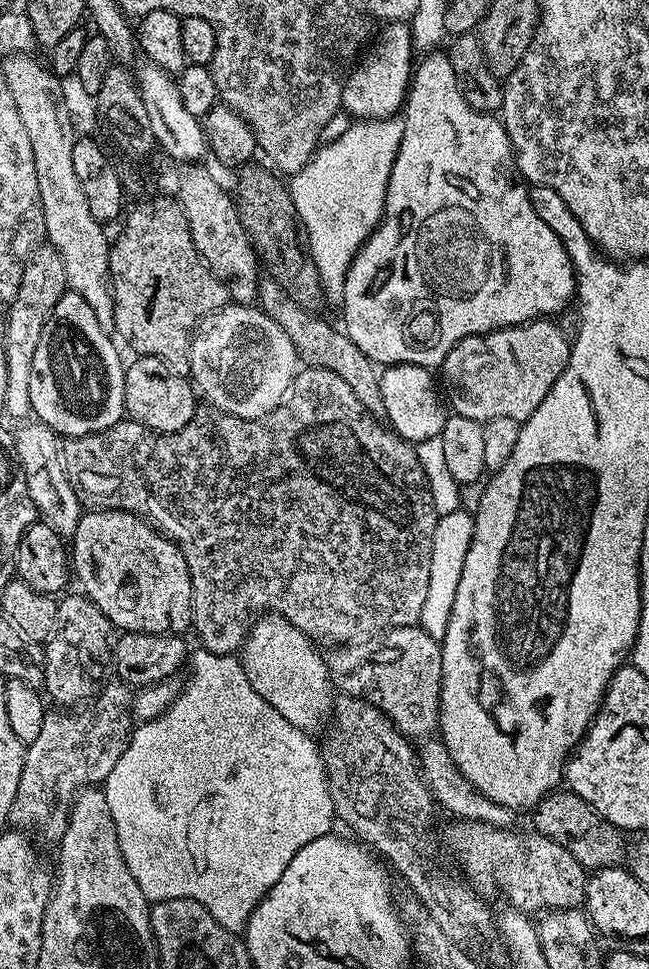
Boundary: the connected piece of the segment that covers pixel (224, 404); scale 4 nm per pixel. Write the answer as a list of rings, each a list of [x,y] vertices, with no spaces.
[[[235,302],[211,312],[196,325],[188,361],[191,383],[211,407],[251,420],[270,414],[284,403],[298,371],[290,334],[259,307]]]

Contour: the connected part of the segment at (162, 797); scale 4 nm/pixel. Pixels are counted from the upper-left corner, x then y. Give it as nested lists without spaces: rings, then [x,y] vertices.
[[[196,650],[196,651],[193,651],[193,652],[192,652],[192,653],[191,653],[191,656],[190,656],[190,668],[191,668],[191,664],[192,664],[192,676],[193,676],[193,680],[192,680],[192,681],[191,681],[191,680],[190,680],[190,679],[189,679],[189,680],[188,680],[188,681],[187,681],[187,683],[185,683],[185,686],[184,686],[184,691],[183,691],[183,692],[182,692],[182,694],[181,694],[181,696],[180,696],[180,697],[178,697],[178,698],[177,698],[177,700],[176,700],[176,701],[174,701],[174,702],[173,702],[173,703],[172,703],[172,704],[171,704],[171,705],[169,705],[169,707],[168,707],[168,708],[165,708],[165,710],[164,710],[164,711],[163,711],[163,712],[162,712],[162,713],[161,713],[161,715],[160,715],[160,716],[156,716],[156,717],[155,717],[155,718],[153,718],[153,720],[145,720],[145,721],[143,721],[143,722],[140,722],[140,723],[137,723],[137,724],[136,724],[136,725],[135,725],[135,727],[133,727],[133,729],[132,729],[132,736],[131,736],[131,739],[130,739],[130,740],[129,740],[129,741],[128,741],[128,745],[127,745],[127,746],[126,746],[126,750],[124,750],[124,751],[123,751],[123,752],[122,752],[122,756],[121,756],[121,757],[120,757],[120,759],[119,759],[119,760],[118,760],[118,763],[117,763],[117,764],[116,764],[116,765],[114,765],[114,770],[110,770],[110,774],[109,774],[109,775],[108,775],[108,776],[107,776],[107,777],[106,777],[106,779],[105,779],[105,780],[104,780],[104,783],[103,783],[103,785],[102,785],[102,791],[103,791],[103,793],[104,793],[104,797],[105,797],[105,798],[106,798],[106,806],[110,806],[110,814],[111,814],[111,815],[112,815],[112,817],[113,817],[113,818],[114,818],[114,830],[118,830],[118,846],[122,846],[122,858],[126,858],[126,866],[130,866],[130,874],[134,874],[134,882],[138,882],[138,890],[142,890],[142,894],[143,894],[143,895],[144,895],[144,896],[145,896],[145,898],[146,898],[146,899],[147,899],[147,900],[149,900],[149,902],[155,902],[155,901],[157,901],[157,900],[169,900],[169,899],[170,899],[170,898],[190,898],[190,899],[191,899],[191,900],[193,900],[193,901],[194,901],[194,902],[198,902],[198,903],[199,903],[199,904],[201,904],[201,905],[202,905],[202,906],[206,906],[206,910],[210,910],[210,914],[211,914],[211,915],[212,915],[212,916],[213,916],[213,918],[215,918],[215,919],[216,919],[216,921],[218,921],[218,922],[219,922],[219,923],[220,923],[220,924],[221,924],[221,925],[222,925],[222,926],[226,926],[226,930],[230,930],[230,931],[231,931],[231,932],[234,932],[234,933],[239,933],[239,932],[240,932],[240,931],[241,931],[241,930],[243,930],[243,928],[244,928],[244,927],[245,927],[245,926],[246,926],[246,925],[247,925],[247,924],[248,924],[248,919],[249,919],[249,918],[250,918],[250,914],[251,914],[251,913],[252,913],[252,912],[253,912],[253,910],[254,910],[254,909],[256,909],[256,908],[257,908],[257,906],[259,906],[259,905],[260,905],[260,903],[261,903],[261,902],[262,902],[262,898],[263,898],[263,897],[264,897],[264,896],[267,896],[267,895],[268,895],[268,892],[269,892],[269,891],[270,891],[270,889],[271,889],[271,888],[272,888],[272,887],[273,887],[273,886],[274,886],[274,882],[278,882],[278,878],[282,878],[282,870],[286,870],[286,866],[290,866],[290,858],[294,858],[294,854],[298,854],[298,850],[299,850],[299,849],[300,849],[300,848],[301,848],[301,847],[302,847],[302,846],[306,846],[306,845],[307,845],[307,844],[309,844],[309,843],[310,843],[310,842],[314,842],[314,838],[322,838],[322,837],[323,837],[323,836],[326,836],[326,835],[329,835],[329,833],[331,833],[331,832],[332,832],[332,831],[333,831],[333,828],[332,828],[332,824],[333,824],[333,825],[334,825],[334,813],[333,813],[333,811],[332,811],[332,799],[331,799],[331,798],[330,798],[330,790],[329,790],[329,789],[328,789],[328,776],[327,776],[327,775],[326,775],[326,773],[325,773],[325,772],[324,772],[324,758],[323,758],[323,755],[322,755],[322,752],[321,752],[321,749],[320,749],[320,748],[319,748],[319,747],[318,747],[318,744],[317,744],[317,741],[316,741],[316,744],[315,744],[315,742],[314,742],[314,741],[312,741],[312,740],[315,740],[315,739],[313,739],[313,737],[312,737],[312,736],[311,736],[311,735],[309,735],[309,733],[307,733],[307,732],[304,732],[304,731],[303,731],[303,730],[302,730],[302,729],[301,729],[301,728],[295,728],[295,727],[294,727],[294,726],[290,726],[290,722],[286,722],[286,718],[282,718],[282,714],[278,714],[278,710],[274,710],[274,706],[270,706],[270,702],[266,702],[266,698],[262,698],[262,694],[258,694],[258,690],[254,690],[254,686],[250,686],[250,682],[249,682],[249,681],[248,681],[248,679],[247,679],[247,678],[246,678],[246,674],[245,674],[245,673],[244,673],[244,665],[243,665],[243,663],[241,663],[241,661],[240,661],[240,660],[239,660],[239,659],[237,659],[237,657],[236,657],[236,656],[235,656],[235,655],[231,655],[231,656],[215,656],[215,655],[214,655],[214,653],[213,653],[213,652],[205,652],[205,651],[203,651],[203,650]]]

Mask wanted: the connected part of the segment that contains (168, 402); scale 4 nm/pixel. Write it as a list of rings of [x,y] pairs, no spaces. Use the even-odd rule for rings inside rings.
[[[137,355],[135,359],[133,364],[129,363],[124,369],[124,411],[127,419],[146,426],[151,432],[182,430],[182,426],[186,426],[186,422],[190,422],[190,418],[194,418],[198,407],[198,396],[193,385],[185,377],[174,374],[174,370],[170,370],[167,362],[160,360],[157,356]]]

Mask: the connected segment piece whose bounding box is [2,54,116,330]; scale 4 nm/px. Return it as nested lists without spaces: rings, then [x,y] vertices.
[[[8,54],[3,58],[2,70],[6,74],[6,86],[10,86],[10,98],[18,106],[18,118],[26,126],[30,137],[30,150],[34,150],[34,170],[38,170],[38,194],[44,215],[44,235],[47,243],[62,258],[66,266],[66,282],[74,294],[78,294],[94,310],[98,326],[115,329],[112,283],[108,277],[108,249],[110,236],[104,233],[105,225],[90,214],[86,194],[78,183],[74,170],[74,142],[78,132],[72,129],[72,116],[64,101],[61,77],[50,67],[39,64],[32,54]]]

